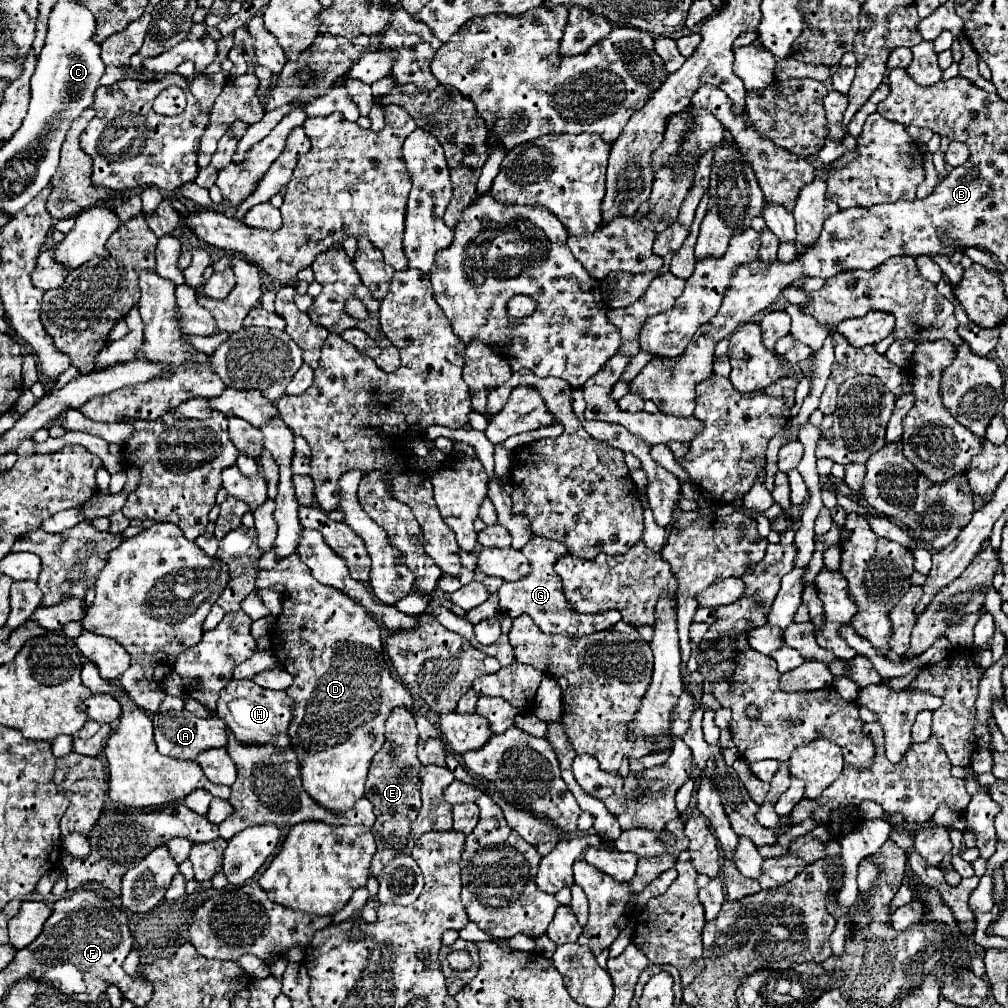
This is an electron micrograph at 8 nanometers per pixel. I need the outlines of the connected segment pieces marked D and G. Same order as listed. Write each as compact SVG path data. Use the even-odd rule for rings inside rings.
M296 553L278 561L274 569L260 570L256 577L256 588L282 583L282 613L272 627L272 653L284 665L284 669L294 675L292 687L286 689L288 697L296 703L296 715L292 715L290 743L300 761L300 775L306 793L320 803L324 809L334 813L344 813L354 807L358 799L364 797L364 783L368 767L374 755L384 745L384 723L392 709L408 707L412 709L414 699L404 689L404 685L392 677L384 657L382 657L382 633L376 619L354 599L342 591L322 585L312 577L308 567L300 561Z
M532 537L524 547L522 553L532 561L532 571L528 577L520 579L520 581L512 581L512 583L504 583L498 589L498 597L500 597L500 611L504 615L510 615L512 619L516 619L518 615L526 613L534 619L534 623L544 631L544 633L560 633L566 637L582 637L582 635L590 635L596 631L604 631L608 627L614 627L622 615L618 611L604 611L604 613L596 613L596 615L582 615L578 611L574 611L572 607L566 605L566 597L564 597L564 589L560 585L560 577L554 571L554 563L568 555L568 549L564 547L564 543L558 541L548 541L542 537Z

